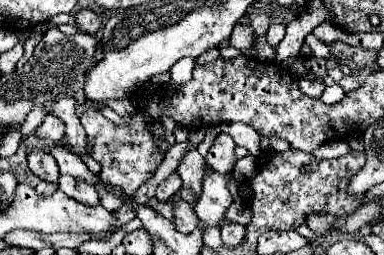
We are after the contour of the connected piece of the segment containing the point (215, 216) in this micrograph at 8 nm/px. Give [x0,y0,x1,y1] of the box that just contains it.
[195,169,233,231]

